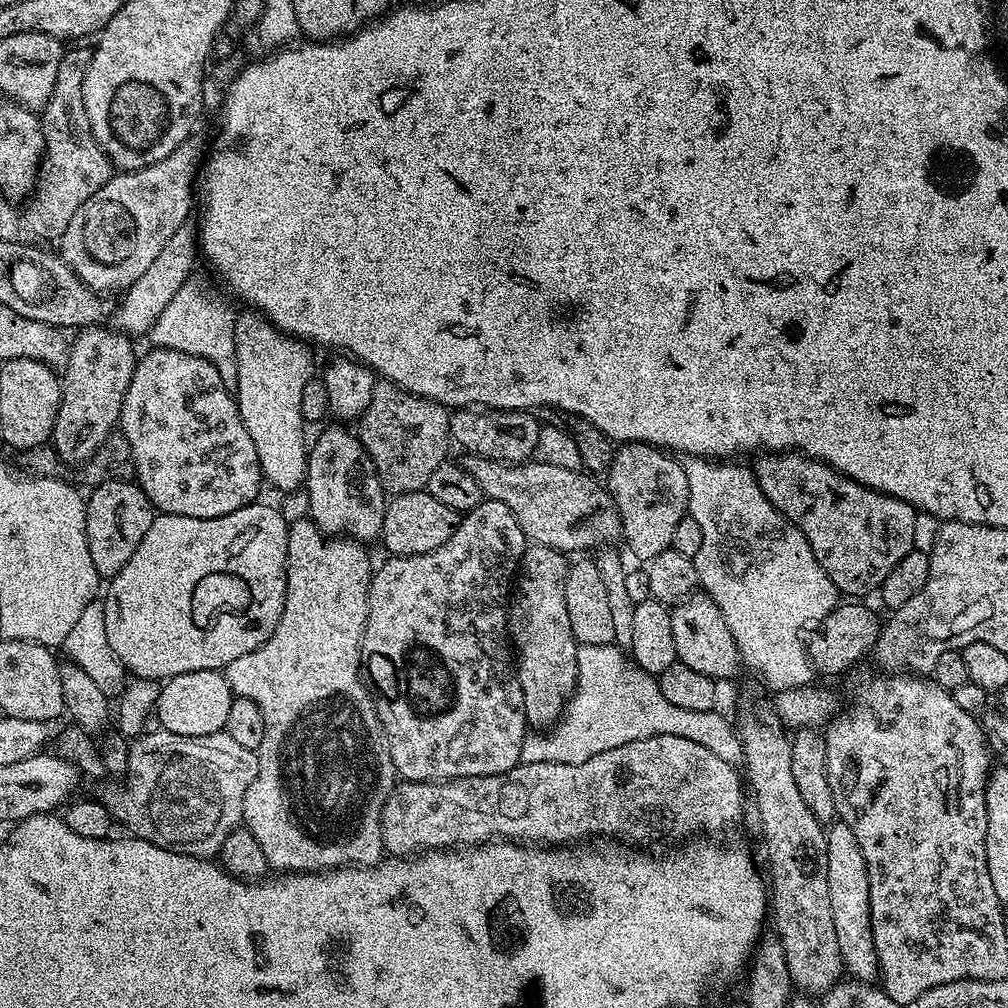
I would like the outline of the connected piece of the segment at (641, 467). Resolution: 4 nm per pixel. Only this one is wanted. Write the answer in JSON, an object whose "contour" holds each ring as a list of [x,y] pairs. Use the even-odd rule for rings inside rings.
{"contour":[[[621,443],[608,467],[606,487],[620,515],[623,543],[628,543],[640,562],[653,560],[672,547],[674,530],[688,511],[686,474],[679,459],[651,444]]]}

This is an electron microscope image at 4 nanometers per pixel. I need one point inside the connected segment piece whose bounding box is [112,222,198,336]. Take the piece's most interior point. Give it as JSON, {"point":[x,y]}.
{"point":[144,300]}

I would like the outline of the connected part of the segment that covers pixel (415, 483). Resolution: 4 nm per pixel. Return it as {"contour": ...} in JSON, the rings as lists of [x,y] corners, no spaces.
{"contour":[[[377,383],[370,406],[360,415],[358,435],[366,454],[374,462],[385,493],[405,496],[408,492],[427,489],[430,474],[449,459],[449,415],[449,409],[443,404],[416,396],[397,384]]]}

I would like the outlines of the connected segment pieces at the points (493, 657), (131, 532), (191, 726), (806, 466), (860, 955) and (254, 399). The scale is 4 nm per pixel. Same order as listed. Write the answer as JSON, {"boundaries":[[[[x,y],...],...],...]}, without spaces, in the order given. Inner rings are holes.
{"boundaries":[[[[483,499],[478,506],[459,517],[455,532],[429,552],[413,552],[411,556],[392,556],[372,573],[372,585],[368,595],[368,617],[360,643],[360,662],[366,673],[367,683],[374,693],[376,716],[386,737],[388,753],[401,781],[461,780],[463,776],[489,776],[502,774],[521,763],[522,742],[529,731],[522,686],[516,677],[514,652],[508,635],[508,609],[510,593],[514,588],[520,562],[524,559],[526,541],[522,526],[510,514],[510,506],[502,506],[497,500]]],[[[107,480],[95,485],[89,492],[92,493],[86,496],[86,542],[90,546],[90,558],[100,577],[111,578],[122,570],[122,566],[126,566],[126,562],[130,562],[130,557],[138,550],[138,542],[142,542],[146,530],[152,528],[154,509],[150,498],[146,498],[139,484],[132,480]]],[[[194,670],[178,674],[160,684],[154,717],[160,723],[157,725],[165,732],[183,736],[209,736],[224,731],[233,695],[232,687],[226,682],[223,671]]],[[[773,452],[764,454],[754,464],[758,478],[758,486],[762,486],[762,494],[770,498],[770,502],[784,515],[810,542],[810,550],[814,550],[814,558],[826,570],[830,582],[834,582],[837,593],[848,598],[864,598],[867,592],[875,593],[886,582],[886,576],[906,554],[914,550],[914,518],[916,509],[898,498],[888,496],[884,492],[875,492],[872,488],[863,488],[857,480],[835,472],[829,464],[821,460],[812,460],[799,452]]],[[[839,822],[827,829],[826,838],[826,879],[830,889],[830,910],[834,913],[834,930],[838,937],[838,950],[842,950],[844,971],[857,982],[872,982],[879,977],[880,963],[874,950],[874,930],[870,926],[870,878],[866,874],[866,858],[858,847],[858,838],[854,838],[850,826]]],[[[244,310],[244,312],[235,317],[234,320],[234,346],[236,347],[236,372],[237,372],[237,384],[234,391],[236,397],[236,405],[240,411],[240,417],[242,422],[246,426],[246,430],[250,430],[250,438],[254,442],[254,450],[258,450],[258,462],[260,463],[260,469],[264,475],[265,481],[270,485],[273,484],[276,488],[281,488],[281,493],[287,494],[289,492],[295,492],[304,483],[304,475],[308,469],[308,450],[309,445],[304,444],[304,431],[306,431],[306,425],[302,418],[302,386],[306,386],[306,382],[310,382],[314,378],[314,372],[312,372],[312,352],[313,349],[309,347],[303,340],[297,340],[295,336],[289,336],[288,333],[280,331],[275,328],[272,323],[269,322],[259,311],[256,310]]]]}

